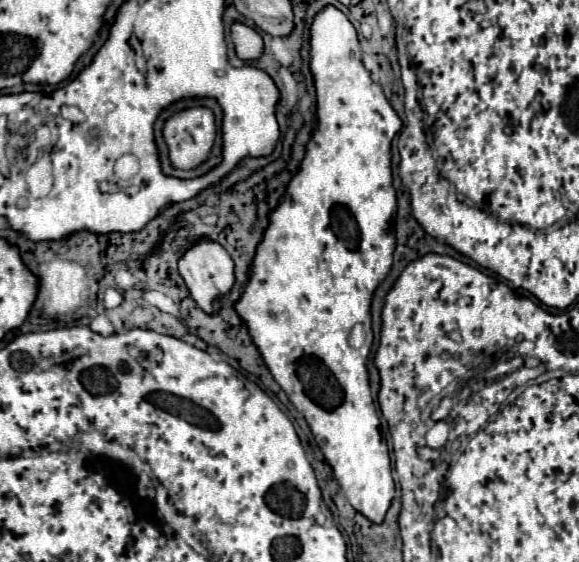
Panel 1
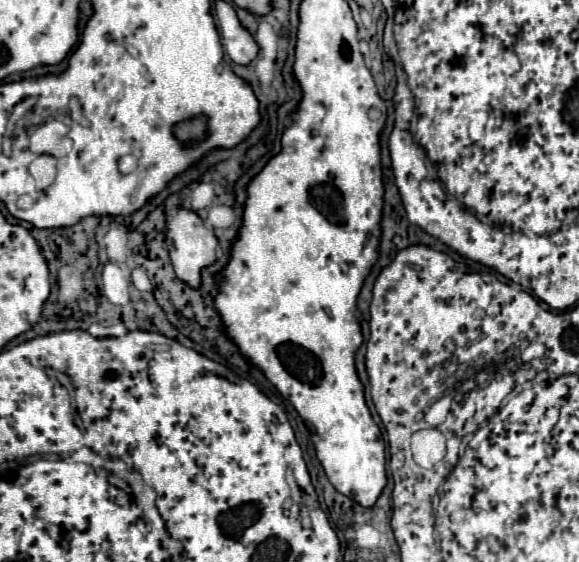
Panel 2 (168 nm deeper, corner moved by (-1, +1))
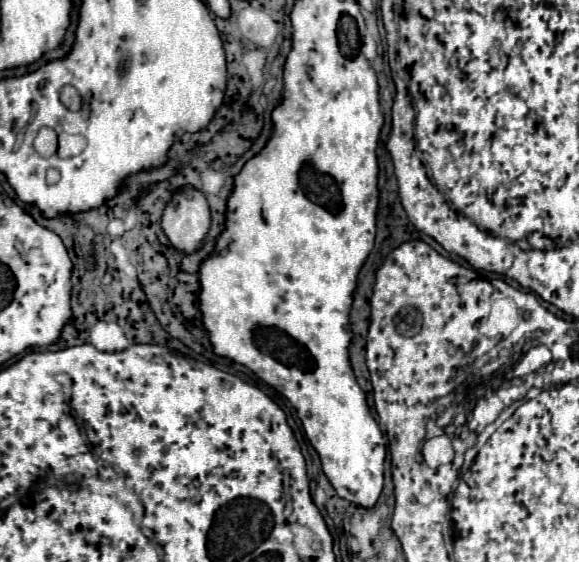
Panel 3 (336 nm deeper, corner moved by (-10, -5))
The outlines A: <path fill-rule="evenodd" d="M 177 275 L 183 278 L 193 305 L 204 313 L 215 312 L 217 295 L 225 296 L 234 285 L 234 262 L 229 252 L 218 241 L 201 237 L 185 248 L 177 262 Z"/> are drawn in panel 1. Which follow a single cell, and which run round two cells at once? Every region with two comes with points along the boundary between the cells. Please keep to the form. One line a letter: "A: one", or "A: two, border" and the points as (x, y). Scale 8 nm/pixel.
A: one

